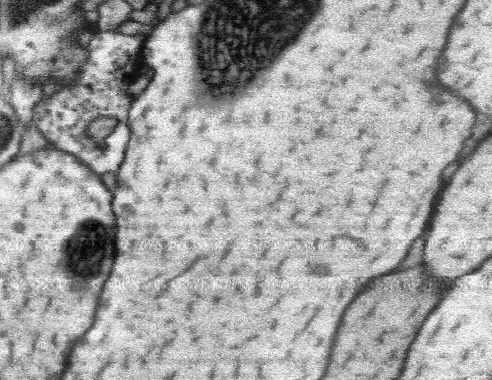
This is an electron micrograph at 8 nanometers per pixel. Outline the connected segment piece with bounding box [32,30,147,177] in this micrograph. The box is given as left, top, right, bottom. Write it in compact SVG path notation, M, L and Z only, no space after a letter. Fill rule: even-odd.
M98 30L86 47L88 59L80 65L72 86L57 88L52 96L42 96L34 105L32 124L46 137L49 146L74 154L99 177L104 173L116 174L124 161L131 135L128 113L133 101L133 96L128 93L128 84L139 75L139 69L145 64L142 46L146 38L146 33L123 35L116 31ZM100 116L116 118L118 123L104 142L98 144L86 137L86 127Z

